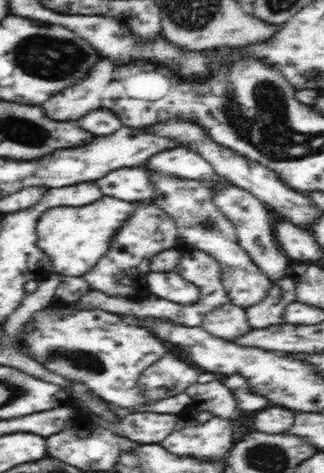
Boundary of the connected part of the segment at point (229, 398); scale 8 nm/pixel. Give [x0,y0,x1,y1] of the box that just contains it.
[186,382,240,420]

